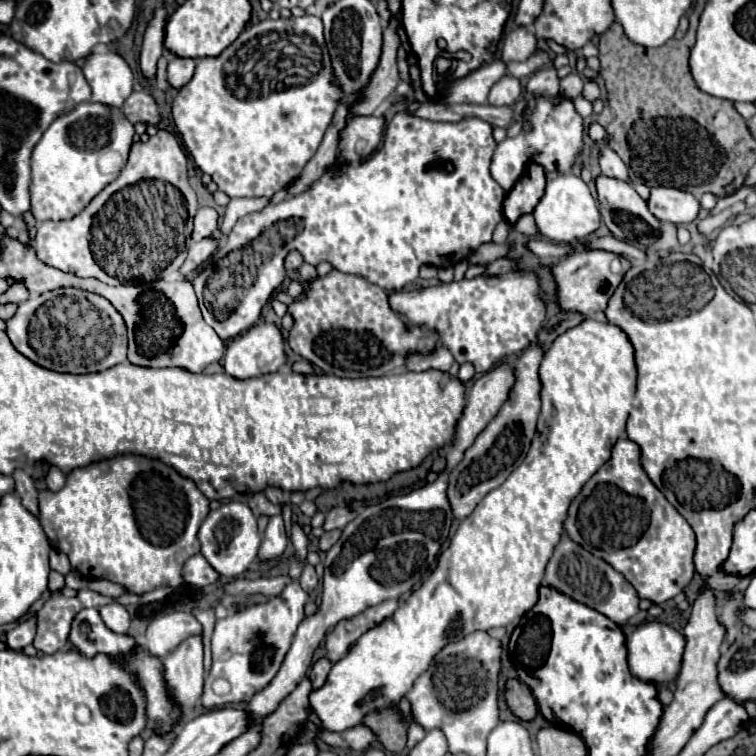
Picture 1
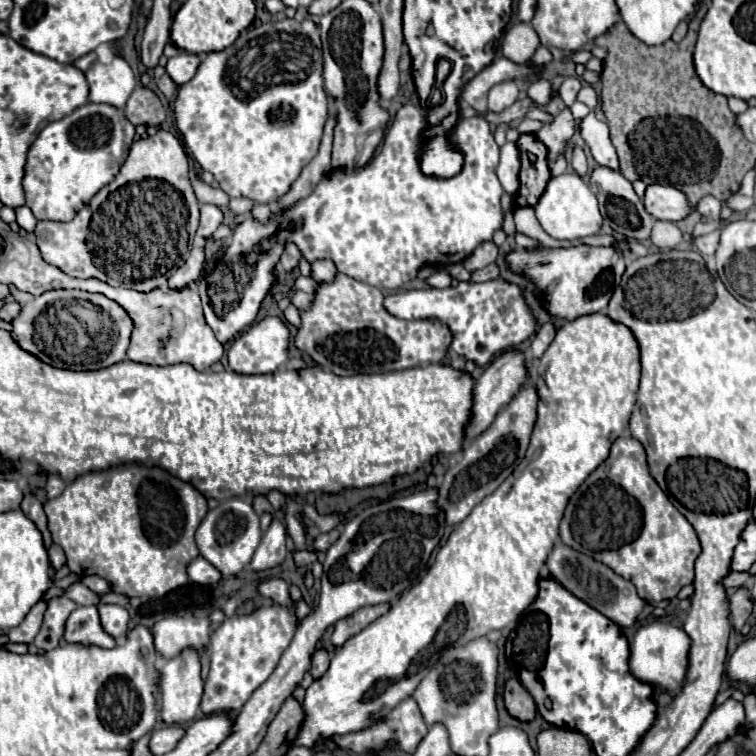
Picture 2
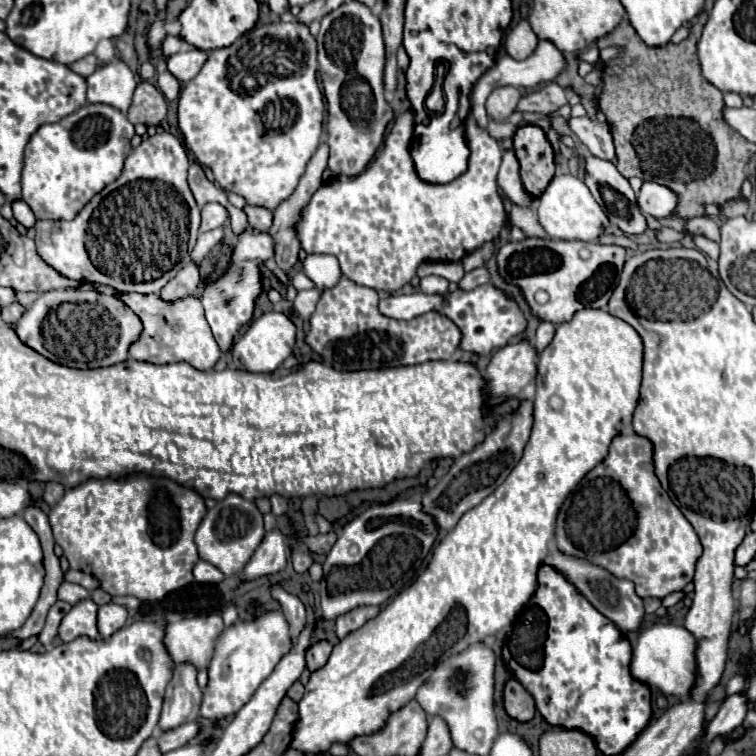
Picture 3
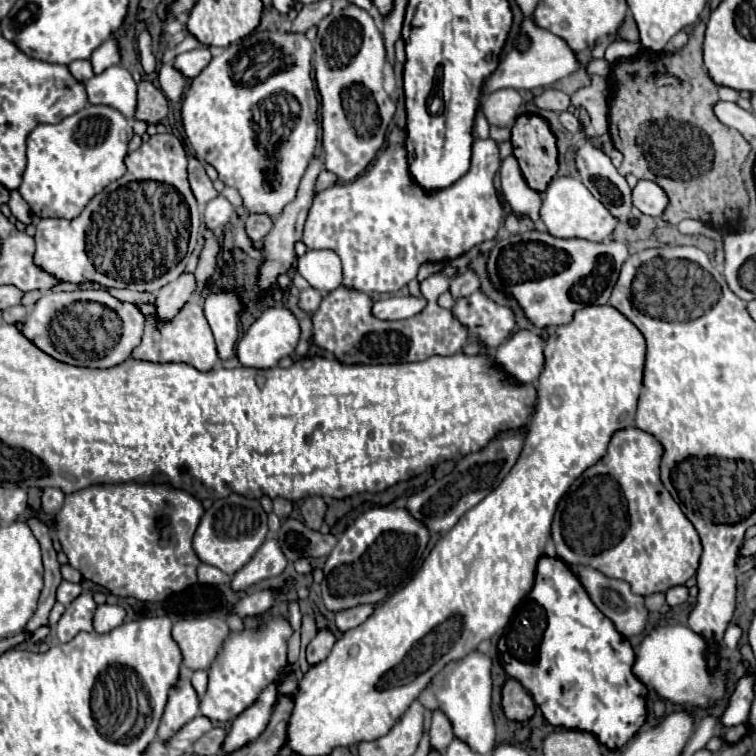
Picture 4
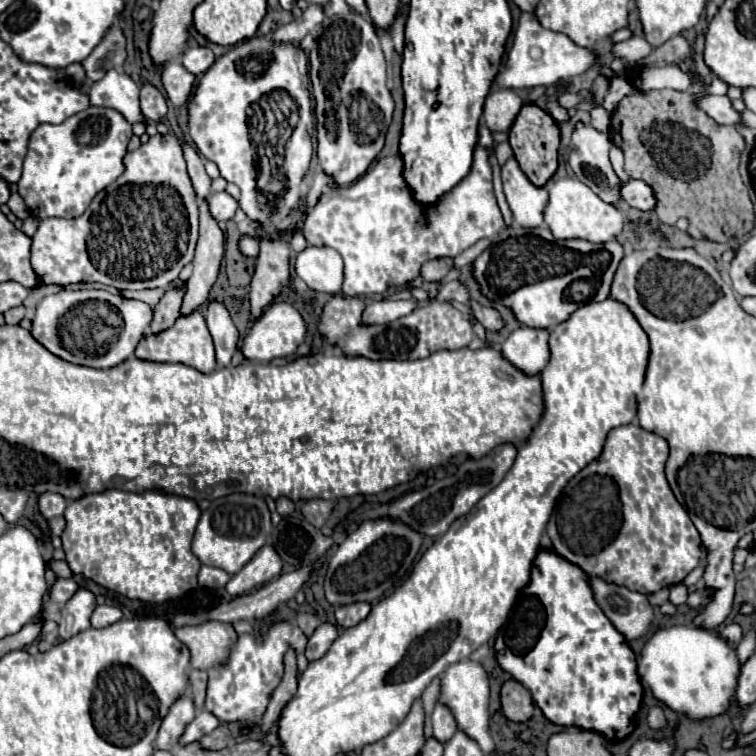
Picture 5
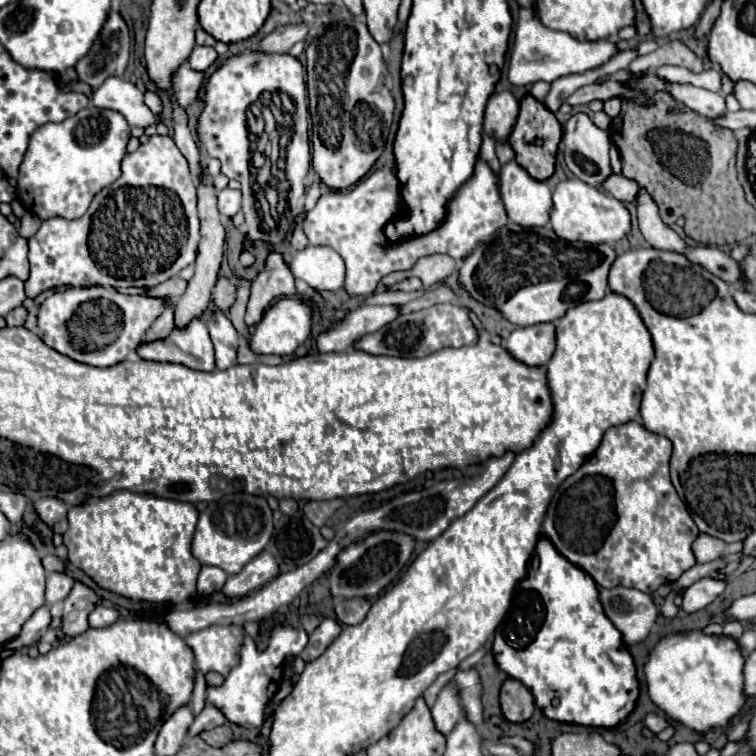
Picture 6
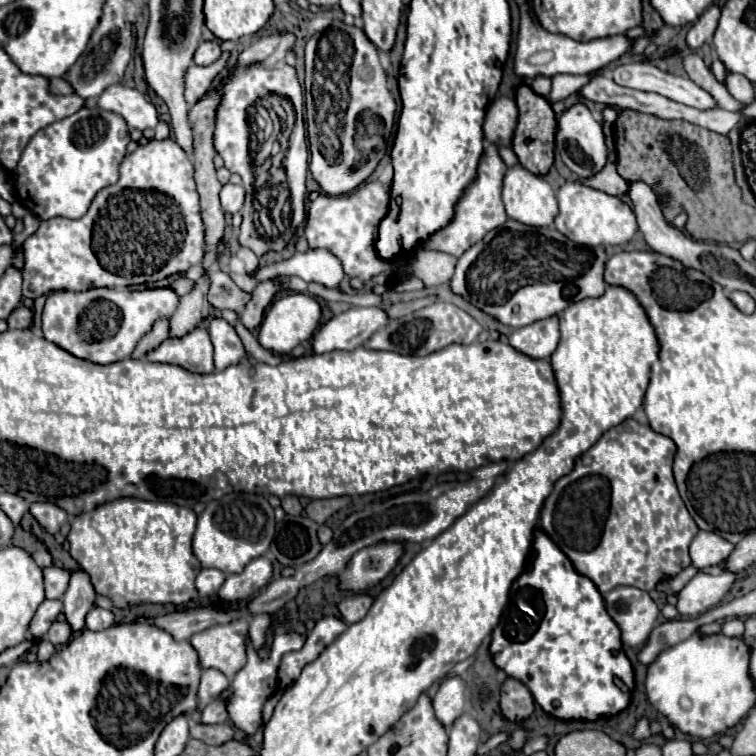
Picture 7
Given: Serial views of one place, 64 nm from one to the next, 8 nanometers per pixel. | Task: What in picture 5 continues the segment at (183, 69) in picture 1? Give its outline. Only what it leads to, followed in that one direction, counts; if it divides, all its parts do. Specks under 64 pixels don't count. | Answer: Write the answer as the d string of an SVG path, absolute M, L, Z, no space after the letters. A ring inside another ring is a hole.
M192 46L182 56L182 64L186 66L186 70L196 76L206 72L212 66L212 62L214 62L214 52L210 48L202 48L202 46Z

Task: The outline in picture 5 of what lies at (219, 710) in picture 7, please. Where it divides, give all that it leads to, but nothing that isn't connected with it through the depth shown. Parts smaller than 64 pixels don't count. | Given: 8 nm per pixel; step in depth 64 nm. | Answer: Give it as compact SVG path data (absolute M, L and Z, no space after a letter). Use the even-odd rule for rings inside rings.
M202 710L202 712L198 712L198 716L188 724L186 732L184 732L182 738L180 738L180 744L190 744L190 742L194 742L194 740L200 740L204 734L212 732L216 726L220 726L220 720L218 720L212 712Z

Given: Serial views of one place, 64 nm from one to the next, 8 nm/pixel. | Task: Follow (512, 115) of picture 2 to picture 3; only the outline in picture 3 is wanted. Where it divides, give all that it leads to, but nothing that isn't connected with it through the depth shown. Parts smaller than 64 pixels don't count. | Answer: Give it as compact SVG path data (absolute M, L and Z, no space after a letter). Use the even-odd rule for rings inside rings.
M556 82L544 84L532 94L526 94L518 102L520 112L542 112L542 114L552 114L558 112L564 104L568 102L566 92Z

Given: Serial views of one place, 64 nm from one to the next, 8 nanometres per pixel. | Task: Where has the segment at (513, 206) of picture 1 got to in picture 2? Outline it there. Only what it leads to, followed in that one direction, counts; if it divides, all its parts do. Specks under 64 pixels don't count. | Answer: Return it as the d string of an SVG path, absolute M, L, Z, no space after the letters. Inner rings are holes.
M520 134L518 138L520 150L520 192L516 198L518 206L534 206L538 198L544 194L550 174L544 166L548 166L548 148L536 138L536 134Z

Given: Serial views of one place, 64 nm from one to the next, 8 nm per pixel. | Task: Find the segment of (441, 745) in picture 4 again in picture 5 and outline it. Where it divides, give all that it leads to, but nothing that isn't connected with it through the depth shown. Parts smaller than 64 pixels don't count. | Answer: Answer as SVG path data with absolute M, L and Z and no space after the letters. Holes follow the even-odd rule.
M436 702L436 708L432 712L432 728L434 728L434 736L440 742L450 740L452 734L456 732L456 718L452 718L452 712L442 702Z

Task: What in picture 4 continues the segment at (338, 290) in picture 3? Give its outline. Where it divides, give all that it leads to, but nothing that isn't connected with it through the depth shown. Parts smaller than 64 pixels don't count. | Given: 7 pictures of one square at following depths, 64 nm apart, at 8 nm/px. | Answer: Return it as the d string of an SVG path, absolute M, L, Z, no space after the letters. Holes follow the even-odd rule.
M428 276L426 290L438 290L434 294L426 294L426 308L408 318L406 322L386 322L372 316L372 300L368 294L358 290L348 290L344 286L322 298L318 312L314 314L314 342L332 352L336 360L344 364L400 364L400 362L418 362L426 360L434 354L452 356L468 344L468 328L458 322L458 318L440 308L436 298L446 290L448 278L444 276Z

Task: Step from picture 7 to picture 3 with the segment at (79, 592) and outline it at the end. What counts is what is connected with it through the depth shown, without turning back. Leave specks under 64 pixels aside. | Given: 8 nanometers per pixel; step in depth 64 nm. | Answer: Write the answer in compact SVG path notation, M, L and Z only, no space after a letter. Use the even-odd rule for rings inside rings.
M90 598L74 604L72 610L60 622L58 638L62 642L72 642L78 636L98 638L100 634L98 634L98 626L96 626L96 610L98 610L98 606Z

